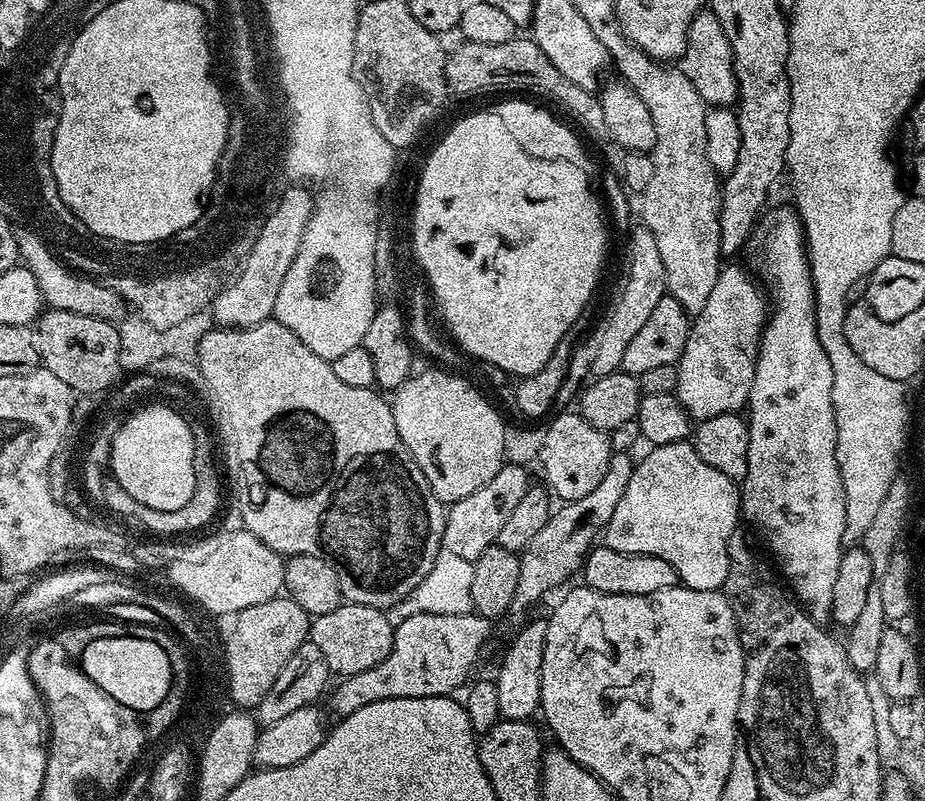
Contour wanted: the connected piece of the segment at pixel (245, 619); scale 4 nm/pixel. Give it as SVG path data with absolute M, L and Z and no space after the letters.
M281 594L266 602L258 602L258 606L246 606L246 610L235 613L232 622L232 629L226 632L231 641L229 663L232 685L228 692L248 710L255 710L262 698L266 698L270 686L274 686L278 674L282 674L282 666L286 666L286 662L290 662L290 658L294 658L297 650L309 639L310 617L291 596Z

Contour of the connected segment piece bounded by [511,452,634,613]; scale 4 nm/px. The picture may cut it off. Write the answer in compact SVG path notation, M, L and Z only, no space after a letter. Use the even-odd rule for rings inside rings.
M618 452L610 458L610 466L606 474L602 474L602 482L586 494L581 500L569 500L561 503L549 516L546 526L538 530L538 535L526 546L520 562L518 574L518 590L514 594L511 611L524 612L532 608L551 588L559 584L567 585L572 575L579 573L584 567L584 559L601 539L610 518L614 518L614 509L618 506L622 494L626 494L626 486L630 486L630 474L634 460L629 453Z

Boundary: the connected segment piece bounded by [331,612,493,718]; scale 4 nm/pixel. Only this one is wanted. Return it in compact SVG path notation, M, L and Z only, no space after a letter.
M418 613L414 614L413 617L406 618L401 625L394 628L392 634L392 649L390 654L386 658L382 658L382 662L378 662L378 666L374 666L370 670L362 670L358 674L353 676L343 677L339 682L340 685L336 689L333 687L332 692L332 708L337 712L337 717L343 718L354 714L354 710L362 710L362 706L370 706L370 702L386 702L390 698L426 698L427 696L452 696L455 693L455 688L463 689L465 685L469 683L472 671L476 668L476 663L484 656L484 647L488 644L488 639L492 636L492 624L491 619L485 618L483 616L477 616L475 614L428 614L428 613Z

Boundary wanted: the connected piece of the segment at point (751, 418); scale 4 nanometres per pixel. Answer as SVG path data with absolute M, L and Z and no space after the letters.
M791 207L776 208L770 212L763 217L755 241L756 264L760 267L761 276L759 279L766 289L771 311L764 325L764 335L760 337L754 386L750 386L746 409L750 446L748 469L740 488L740 511L745 521L749 520L760 527L765 546L772 551L781 574L788 579L787 587L791 595L814 623L824 626L832 618L838 562L846 551L843 538L846 494L836 453L836 415L832 397L834 372L830 370L830 358L826 358L822 342L818 342L812 271L808 268L808 250L800 217Z

